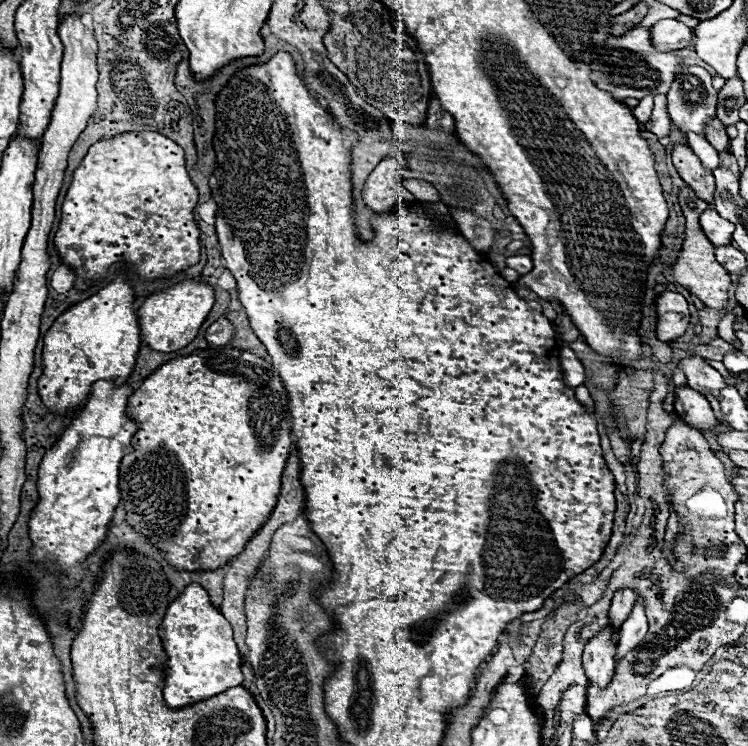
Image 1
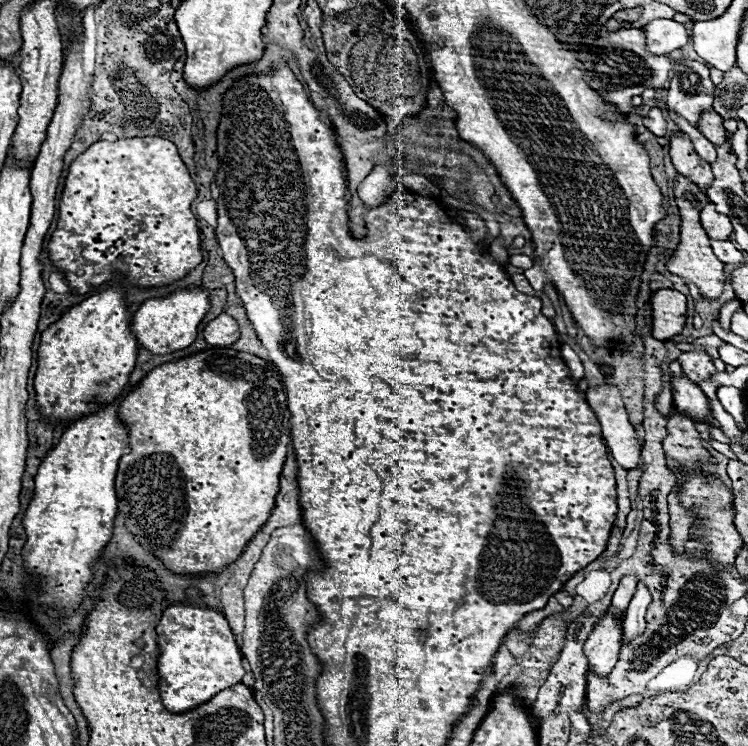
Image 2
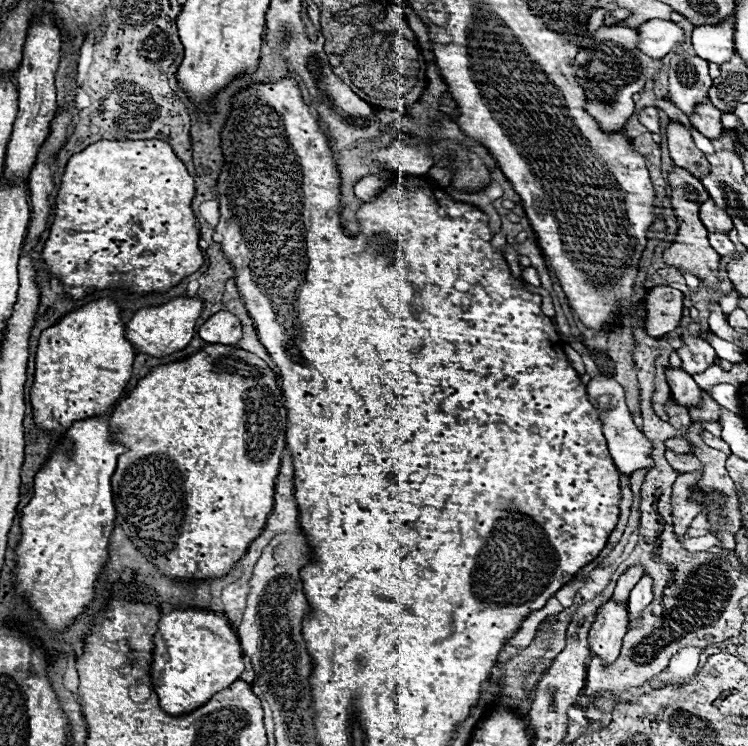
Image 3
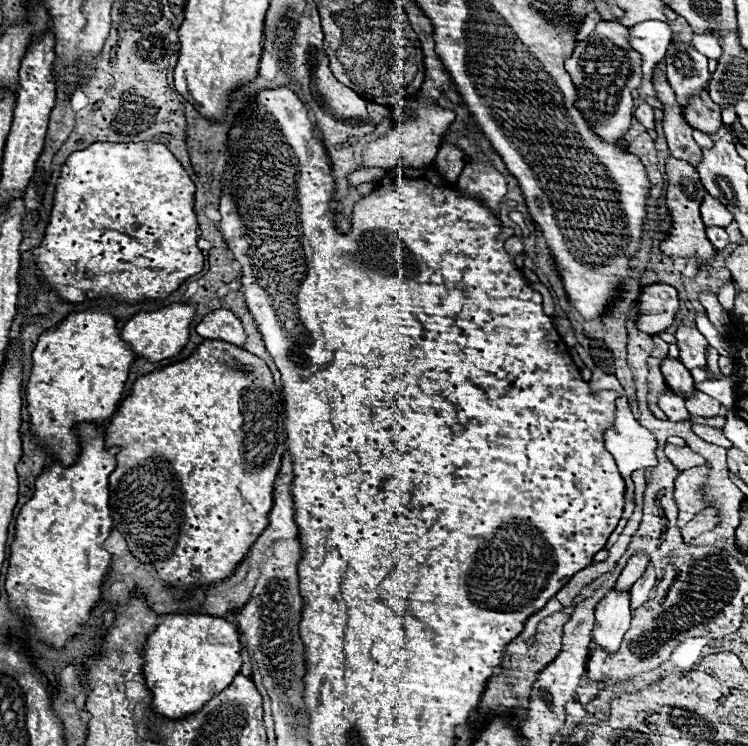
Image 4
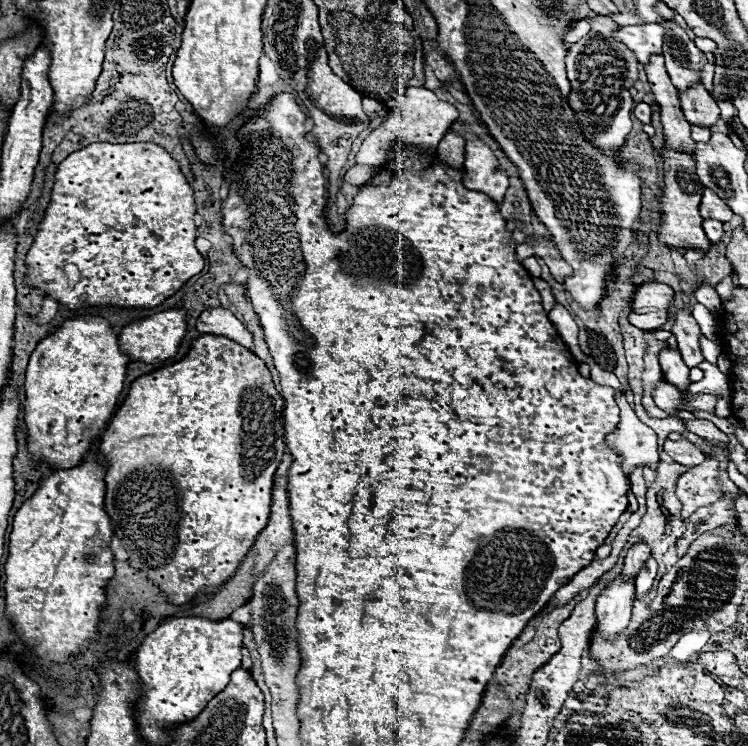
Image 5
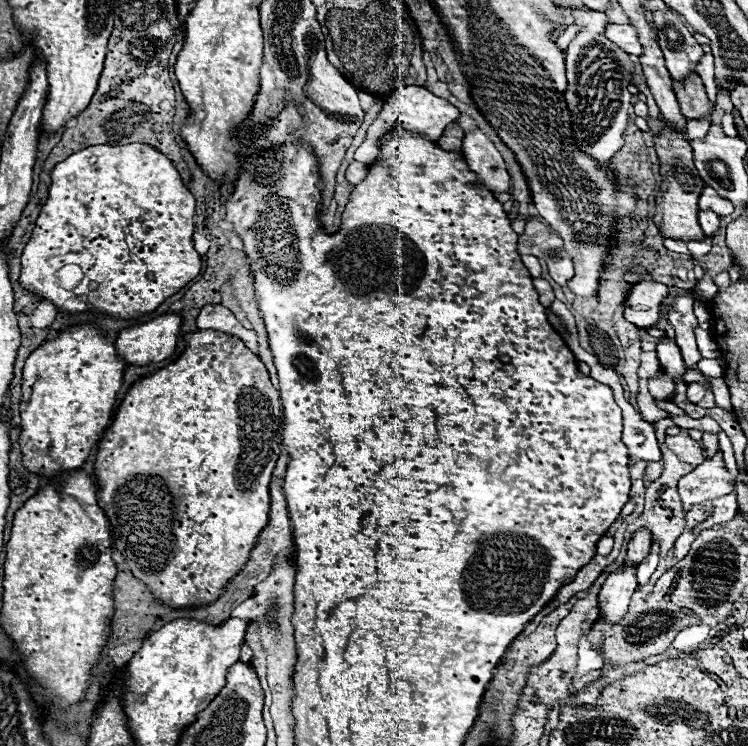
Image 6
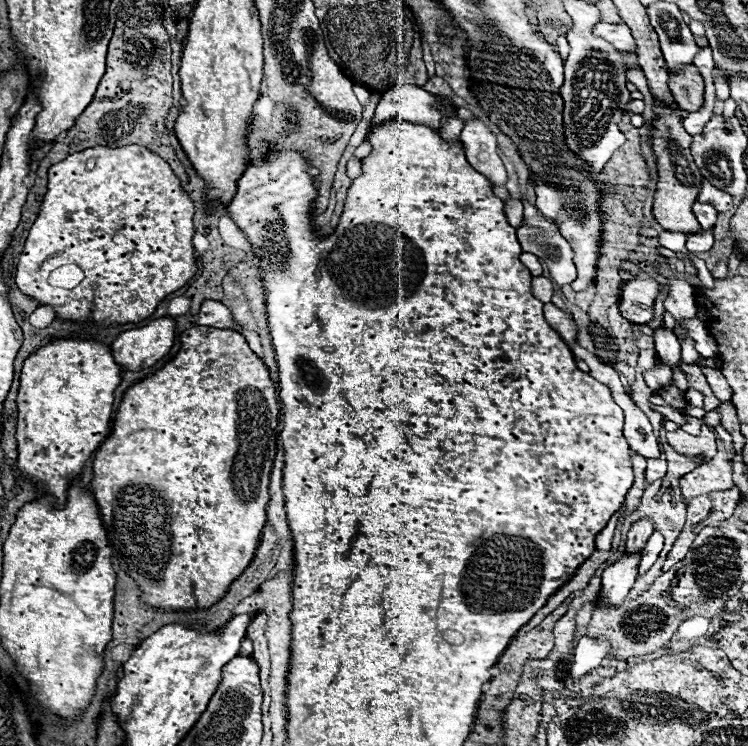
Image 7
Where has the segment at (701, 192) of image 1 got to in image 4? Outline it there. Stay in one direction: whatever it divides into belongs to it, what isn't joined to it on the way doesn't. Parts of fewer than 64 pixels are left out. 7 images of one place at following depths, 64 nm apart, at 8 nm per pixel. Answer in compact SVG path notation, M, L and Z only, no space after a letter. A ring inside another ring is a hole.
M654 68L654 88L656 88L656 98L662 100L664 104L664 134L668 140L668 148L672 156L678 160L684 160L696 168L702 160L702 150L700 146L692 140L692 128L686 124L682 116L682 108L676 102L676 96L670 88L670 84L660 78L660 70Z

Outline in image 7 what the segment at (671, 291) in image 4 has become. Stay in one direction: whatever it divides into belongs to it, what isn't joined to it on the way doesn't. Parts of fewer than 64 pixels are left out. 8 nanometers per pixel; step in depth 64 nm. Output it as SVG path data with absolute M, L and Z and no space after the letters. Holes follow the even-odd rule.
M636 278L622 284L620 312L634 324L648 324L654 318L654 302L662 286L652 278Z

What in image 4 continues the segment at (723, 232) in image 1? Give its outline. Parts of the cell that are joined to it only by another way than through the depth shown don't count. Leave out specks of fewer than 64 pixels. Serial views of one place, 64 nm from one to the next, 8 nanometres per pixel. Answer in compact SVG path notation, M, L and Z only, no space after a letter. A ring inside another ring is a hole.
M710 194L704 196L700 212L702 212L702 220L706 226L708 224L720 224L720 228L726 228L732 222L732 214Z

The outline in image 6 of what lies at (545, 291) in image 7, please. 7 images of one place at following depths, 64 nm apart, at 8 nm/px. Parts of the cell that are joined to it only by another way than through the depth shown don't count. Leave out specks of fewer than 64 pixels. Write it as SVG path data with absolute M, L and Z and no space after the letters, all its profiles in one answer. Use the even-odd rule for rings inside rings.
M534 278L533 285L538 292L539 302L544 306L544 308L550 308L552 300L555 299L554 292L552 292L552 287L549 282L542 278Z

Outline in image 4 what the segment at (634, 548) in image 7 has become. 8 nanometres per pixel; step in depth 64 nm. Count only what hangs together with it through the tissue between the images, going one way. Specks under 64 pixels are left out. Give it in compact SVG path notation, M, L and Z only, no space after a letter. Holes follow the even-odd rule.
M636 554L636 556L632 556L632 558L628 560L626 568L622 570L620 578L616 580L614 590L616 590L616 592L628 592L628 590L632 588L632 584L644 574L646 566L648 566L648 556L644 556L644 554Z

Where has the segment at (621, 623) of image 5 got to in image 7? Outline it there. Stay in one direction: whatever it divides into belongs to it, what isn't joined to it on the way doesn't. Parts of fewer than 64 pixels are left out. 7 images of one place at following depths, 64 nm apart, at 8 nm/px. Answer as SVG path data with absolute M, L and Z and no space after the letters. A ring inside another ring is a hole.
M624 554L612 566L608 566L602 574L602 590L600 598L608 602L608 606L618 606L624 602L628 592L632 590L638 576L640 556Z

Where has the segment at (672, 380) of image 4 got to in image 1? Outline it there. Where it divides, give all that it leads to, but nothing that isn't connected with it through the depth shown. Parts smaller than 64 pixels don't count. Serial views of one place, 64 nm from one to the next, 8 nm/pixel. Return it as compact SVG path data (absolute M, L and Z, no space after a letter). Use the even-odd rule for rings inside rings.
M690 386L676 390L674 406L676 406L676 414L688 424L692 424L696 430L714 430L716 426L720 426L720 422L716 420L710 408L710 402Z

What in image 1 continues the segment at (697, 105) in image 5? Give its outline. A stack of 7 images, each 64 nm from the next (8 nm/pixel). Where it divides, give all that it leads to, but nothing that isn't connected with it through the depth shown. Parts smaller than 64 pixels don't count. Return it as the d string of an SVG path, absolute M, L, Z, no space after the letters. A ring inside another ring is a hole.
M714 118L714 120L708 124L708 128L706 128L706 140L708 140L718 152L728 150L730 138L728 138L728 134L726 134L724 124L720 124L718 118Z

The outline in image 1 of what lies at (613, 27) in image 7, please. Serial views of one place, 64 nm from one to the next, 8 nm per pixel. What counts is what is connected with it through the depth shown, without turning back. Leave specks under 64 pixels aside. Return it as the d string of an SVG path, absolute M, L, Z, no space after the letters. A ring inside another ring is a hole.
M666 18L666 20L656 22L656 26L652 26L650 32L652 32L652 44L660 52L688 48L694 40L694 30L674 18Z

